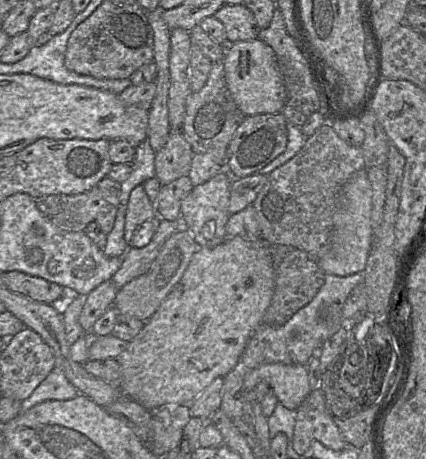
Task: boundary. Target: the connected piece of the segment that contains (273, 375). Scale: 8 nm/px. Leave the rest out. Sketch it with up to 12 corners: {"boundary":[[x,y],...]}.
{"boundary":[[271,363],[244,377],[248,394],[266,381],[298,410],[312,392],[307,365]]}

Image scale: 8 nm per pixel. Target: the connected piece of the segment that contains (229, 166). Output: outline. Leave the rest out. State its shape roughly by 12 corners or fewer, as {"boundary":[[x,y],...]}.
{"boundary":[[281,112],[246,116],[228,145],[233,178],[257,173],[288,144]]}

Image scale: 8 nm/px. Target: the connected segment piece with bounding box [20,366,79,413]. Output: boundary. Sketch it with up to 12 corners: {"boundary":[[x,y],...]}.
{"boundary":[[55,366],[30,396],[20,413],[47,400],[72,399],[78,390]]}

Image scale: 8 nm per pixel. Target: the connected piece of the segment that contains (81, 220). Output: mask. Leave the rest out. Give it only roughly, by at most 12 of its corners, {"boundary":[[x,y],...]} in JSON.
{"boundary":[[105,177],[90,190],[36,198],[64,231],[96,222],[108,234],[121,184]]}

